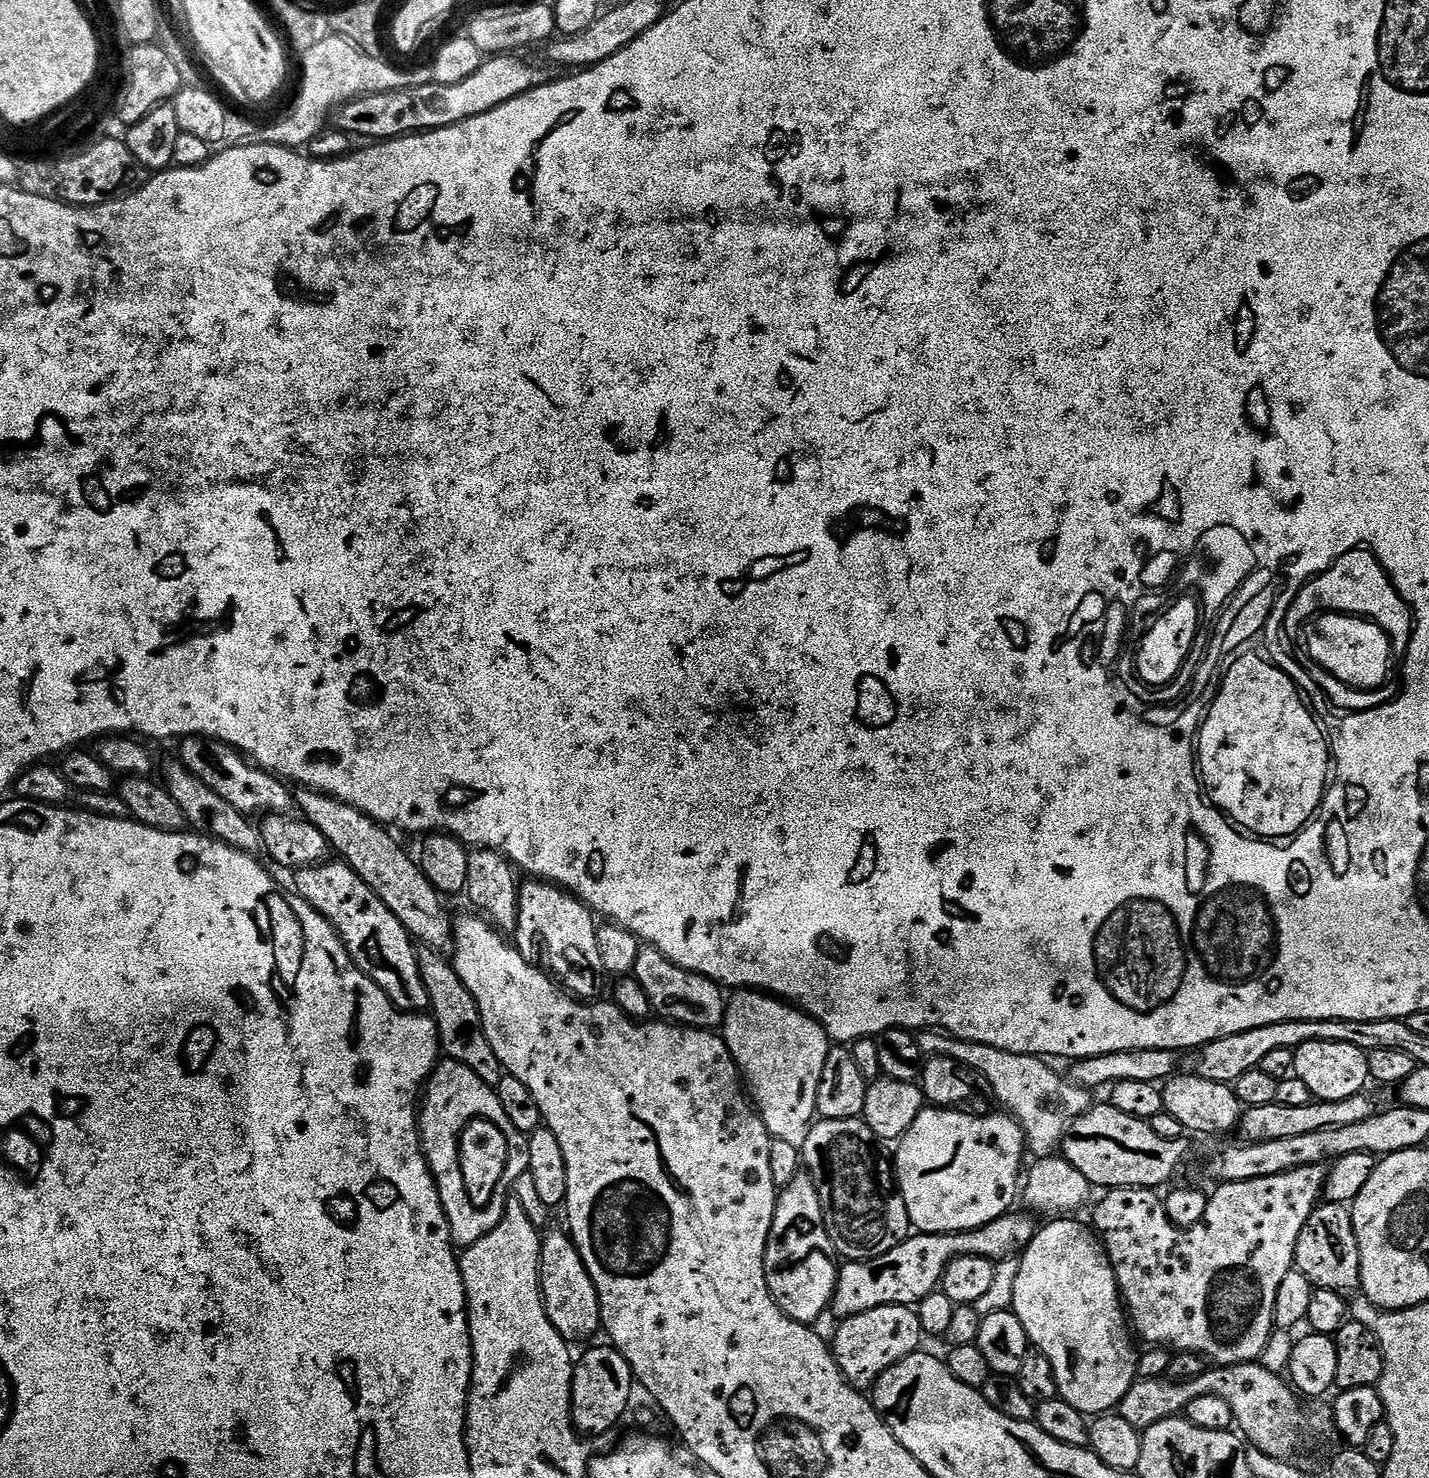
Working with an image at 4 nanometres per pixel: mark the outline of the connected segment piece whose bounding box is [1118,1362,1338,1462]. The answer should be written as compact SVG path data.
M1259 1362L1212 1366L1193 1380L1137 1379L1136 1383L1130 1386L1128 1393L1120 1399L1118 1415L1126 1418L1126 1422L1130 1422L1130 1426L1143 1430L1163 1420L1179 1417L1181 1413L1188 1409L1190 1402L1194 1402L1194 1398L1199 1396L1217 1396L1225 1400L1232 1411L1235 1427L1246 1437L1247 1443L1251 1447L1262 1450L1262 1454L1270 1454L1272 1460L1295 1461L1297 1459L1295 1456L1299 1452L1312 1452L1315 1448L1322 1447L1327 1440L1337 1439L1338 1436L1331 1407L1315 1408L1312 1405L1315 1403L1312 1402L1300 1404L1301 1397L1291 1383L1283 1375L1271 1372L1269 1368L1265 1368Z

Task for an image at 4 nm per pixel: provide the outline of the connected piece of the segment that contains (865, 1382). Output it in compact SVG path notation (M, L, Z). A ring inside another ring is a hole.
M903 1304L878 1306L874 1310L866 1310L849 1320L840 1320L840 1329L836 1337L831 1337L830 1347L836 1364L842 1370L848 1383L853 1388L868 1390L876 1383L878 1370L894 1366L902 1358L921 1347L920 1340L925 1339L922 1322L911 1307Z

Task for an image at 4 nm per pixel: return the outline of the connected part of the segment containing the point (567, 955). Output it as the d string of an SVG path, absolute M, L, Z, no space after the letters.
M528 878L520 886L520 913L514 933L514 943L522 955L535 957L536 939L544 943L544 956L551 975L571 995L592 1002L604 988L606 973L598 954L597 917L588 905L566 888L546 880Z

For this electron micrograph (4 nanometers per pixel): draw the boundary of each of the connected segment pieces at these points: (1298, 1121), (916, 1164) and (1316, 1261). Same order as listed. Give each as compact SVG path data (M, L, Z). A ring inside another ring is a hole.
M1363 1091L1345 1100L1321 1100L1306 1106L1282 1106L1274 1103L1250 1108L1241 1115L1238 1132L1244 1135L1241 1137L1247 1143L1261 1144L1278 1142L1278 1138L1299 1138L1302 1134L1314 1134L1323 1128L1354 1126L1358 1122L1366 1122L1366 1118L1376 1115L1378 1111L1378 1105L1368 1095L1367 1091Z
M925 1107L914 1126L895 1145L894 1179L908 1211L908 1223L917 1233L969 1232L1008 1215L1022 1188L1026 1141L1020 1123L1011 1115L971 1116L968 1110Z
M1324 1202L1312 1211L1306 1226L1302 1226L1302 1234L1298 1234L1294 1268L1306 1274L1313 1289L1325 1288L1349 1294L1360 1288L1360 1251L1349 1205Z

